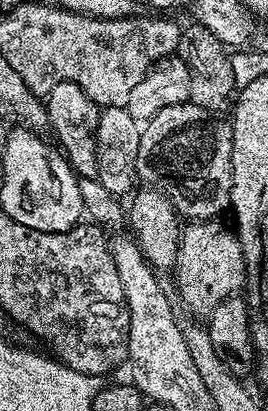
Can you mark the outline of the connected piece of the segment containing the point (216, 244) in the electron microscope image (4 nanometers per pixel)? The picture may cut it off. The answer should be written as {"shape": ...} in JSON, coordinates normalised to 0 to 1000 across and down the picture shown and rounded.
{"shape":[[[784,533],[772,538],[709,535],[701,545],[675,560],[675,579],[668,582],[668,620],[660,623],[660,642],[653,647],[653,667],[660,664],[660,708],[675,718],[675,732],[720,762],[739,762],[739,774],[776,774],[787,757],[802,757],[802,747],[817,747],[817,737],[832,727],[896,715],[899,691],[914,684],[914,662],[922,647],[914,623],[907,620],[907,601],[892,591],[881,564],[851,545],[836,547],[836,535]]]}

